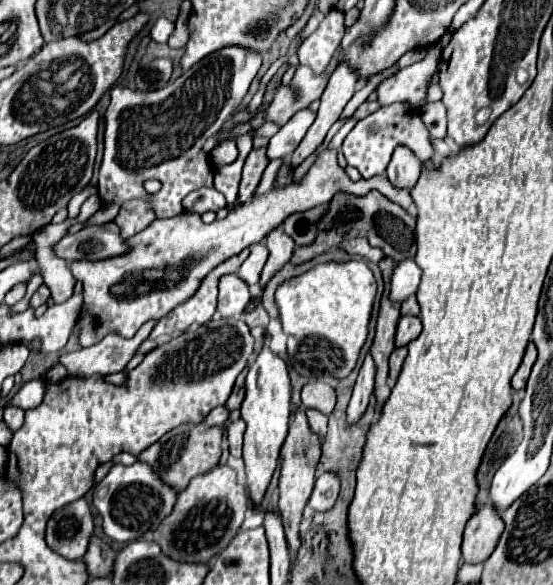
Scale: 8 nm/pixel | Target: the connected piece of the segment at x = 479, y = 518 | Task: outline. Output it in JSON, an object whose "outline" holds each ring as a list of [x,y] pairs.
{"outline":[[[492,505],[480,507],[464,529],[464,545],[462,545],[464,563],[476,565],[486,561],[492,555],[502,535],[502,529],[504,523],[494,507]]]}

